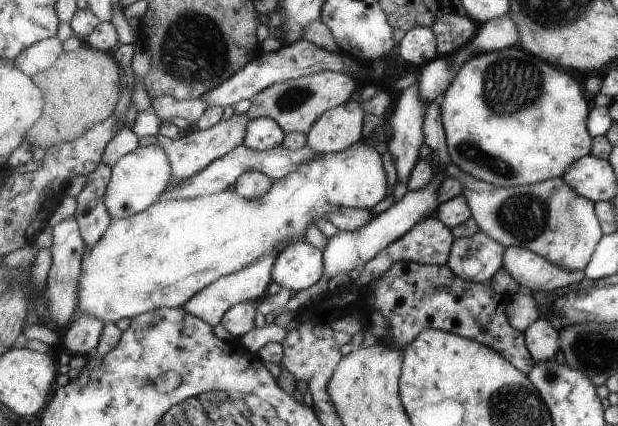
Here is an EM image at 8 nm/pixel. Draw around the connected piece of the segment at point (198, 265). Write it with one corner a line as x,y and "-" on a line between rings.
364,139
340,152
322,153
310,160
309,163
301,164
294,172
288,174
287,177
273,179
272,188
270,188
265,196
261,196
260,198
246,198
238,194
238,191
235,189
226,189
205,197
158,201
156,204
150,206
149,209
140,211
134,216
125,219
115,219
106,231
106,234
103,235
102,240
100,240
91,251
85,251
83,256
83,274
80,277
79,284
77,315
88,313
96,318
100,318
100,320
105,323
115,323
118,322
118,320
122,320
122,318
128,317
133,319
142,313
147,313
148,311
162,307
183,307
195,294
198,294
198,291
204,290
209,284
220,280
220,278
226,275
240,272
244,267
253,265
261,256
274,250
274,247
277,247
282,241
306,234
308,226
316,224
318,218
325,218
328,221
327,216
341,208
372,210
374,206
378,206
378,204
382,202
383,198
388,196
388,192
390,192
390,182
388,182
388,172
386,172
386,166
384,166
384,162
382,162
381,152
378,152
376,147
369,145
367,140

